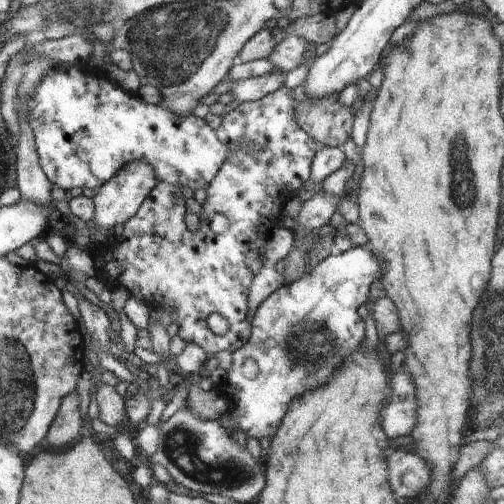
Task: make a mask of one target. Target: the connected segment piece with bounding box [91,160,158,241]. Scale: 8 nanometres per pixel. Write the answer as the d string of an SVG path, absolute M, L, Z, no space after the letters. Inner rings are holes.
M136 161L123 168L111 182L106 182L101 190L96 192L93 204L95 207L96 234L91 234L91 239L105 241L101 233L106 233L108 230L113 230L117 224L125 225L130 218L137 215L137 211L144 205L146 198L150 192L157 186L158 180L155 178L153 169L144 161Z

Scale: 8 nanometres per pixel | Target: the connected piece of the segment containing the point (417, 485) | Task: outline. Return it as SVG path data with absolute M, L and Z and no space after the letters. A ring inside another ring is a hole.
M394 450L388 454L388 480L394 498L414 498L422 494L430 482L430 468L416 454Z

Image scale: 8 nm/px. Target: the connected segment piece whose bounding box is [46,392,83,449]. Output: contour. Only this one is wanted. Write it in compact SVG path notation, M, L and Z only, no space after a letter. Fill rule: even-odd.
M76 392L71 393L61 403L60 413L53 426L50 426L48 444L56 449L68 446L83 427L83 420L79 412L79 400Z

